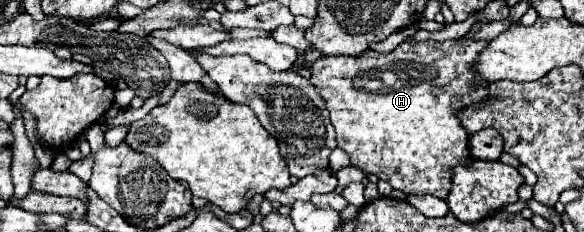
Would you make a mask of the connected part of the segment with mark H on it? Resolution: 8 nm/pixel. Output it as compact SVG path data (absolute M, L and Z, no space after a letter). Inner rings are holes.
M403 41L389 53L367 49L359 57L321 57L311 65L309 83L323 97L331 123L337 131L339 149L347 151L351 165L385 179L393 189L409 193L429 193L445 199L451 189L451 171L469 159L467 131L457 119L457 109L487 99L487 81L477 77L473 61L485 41Z

